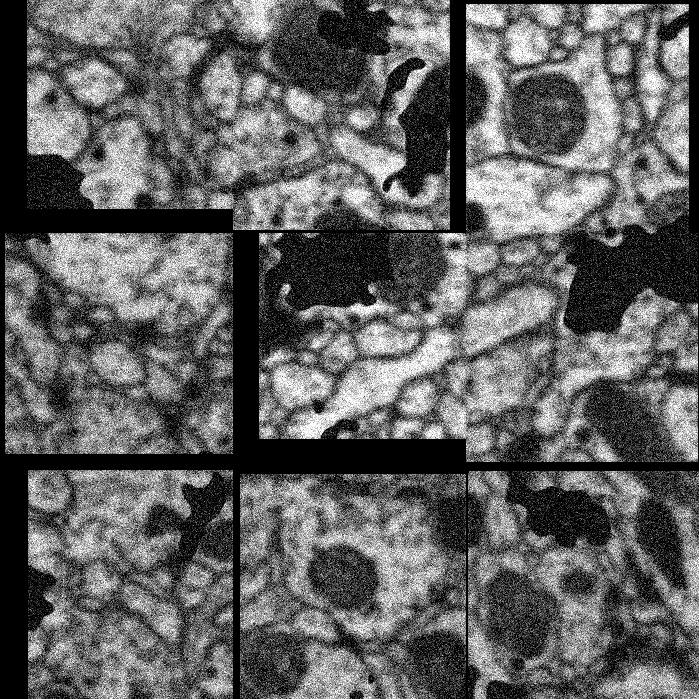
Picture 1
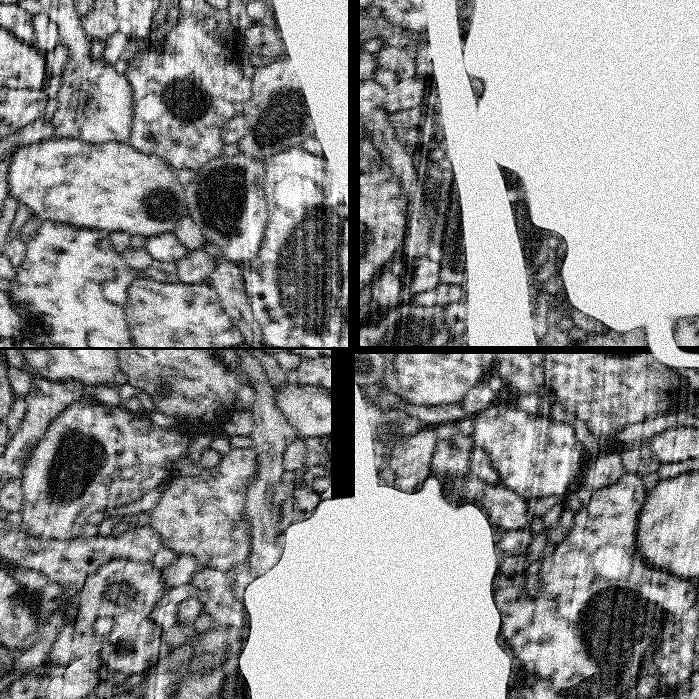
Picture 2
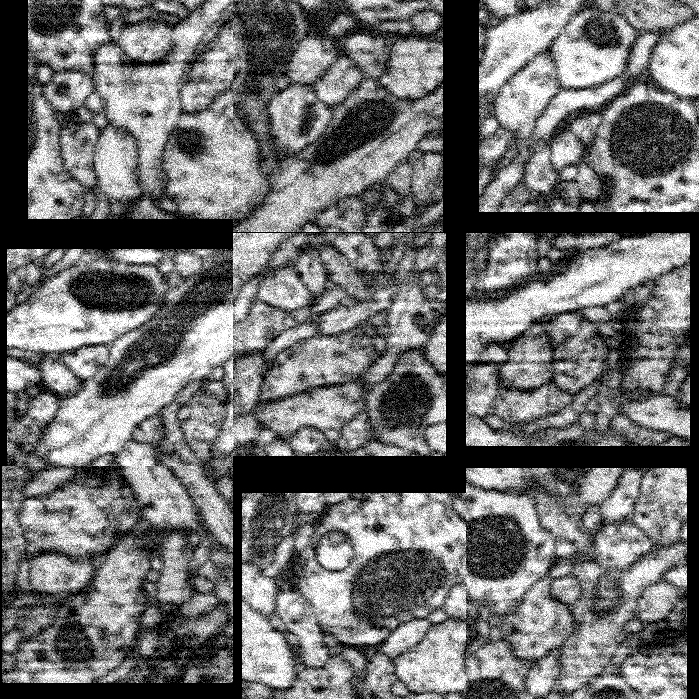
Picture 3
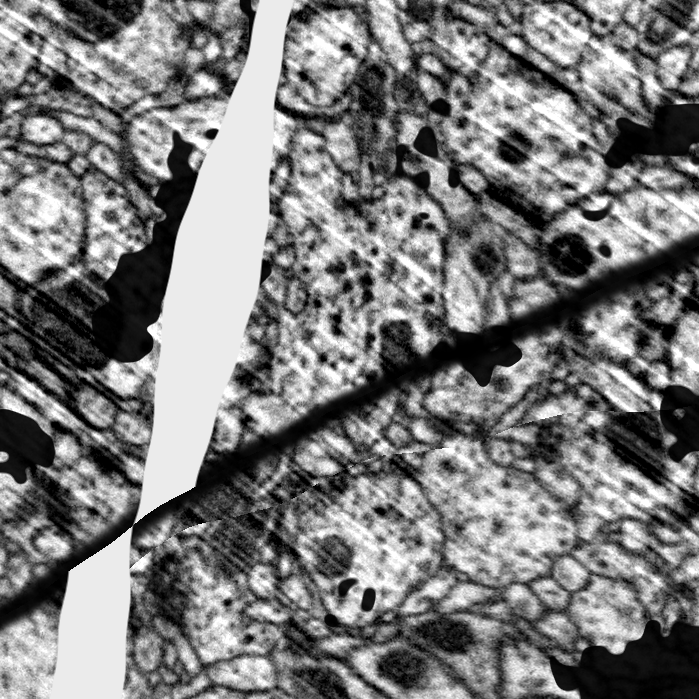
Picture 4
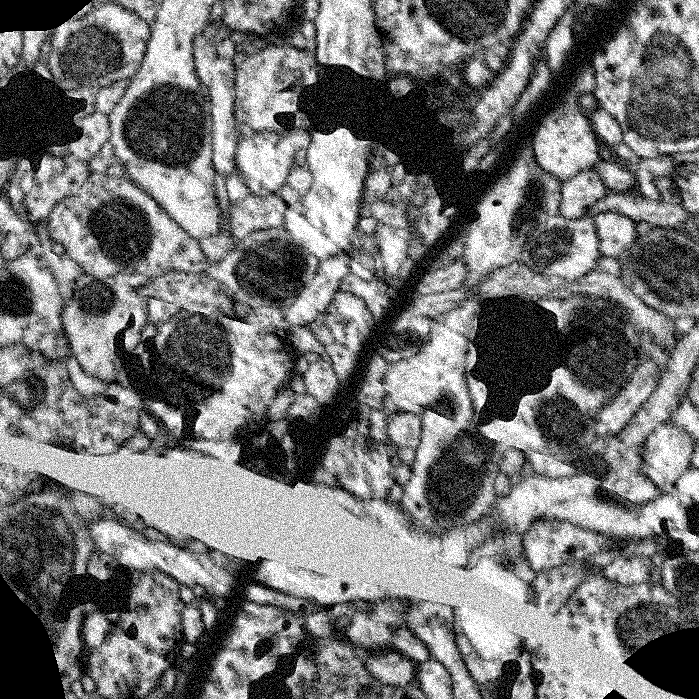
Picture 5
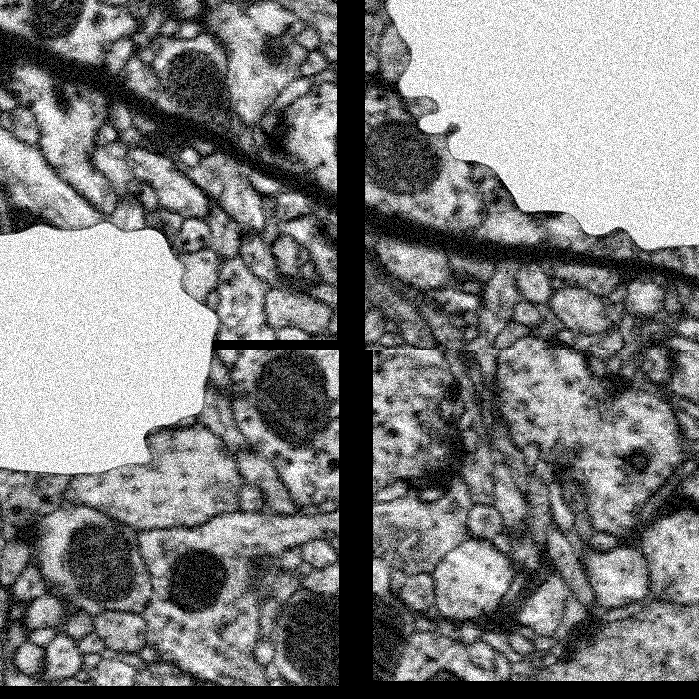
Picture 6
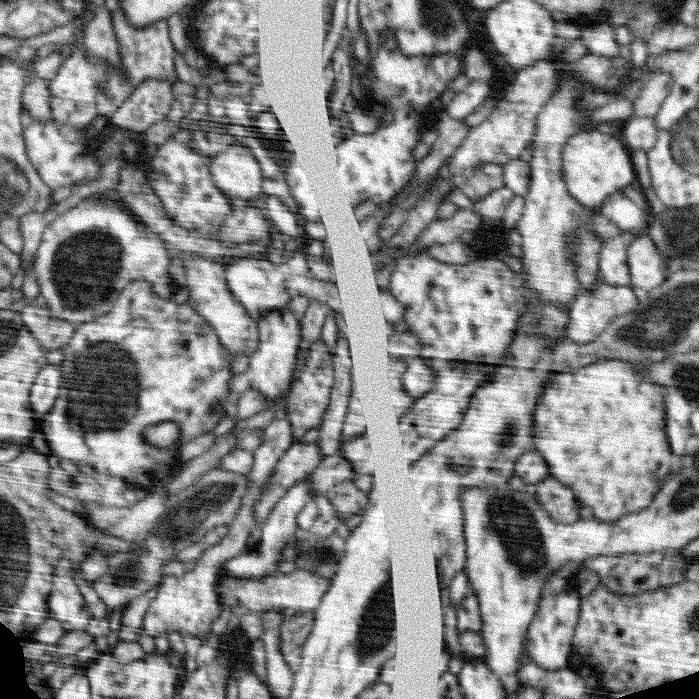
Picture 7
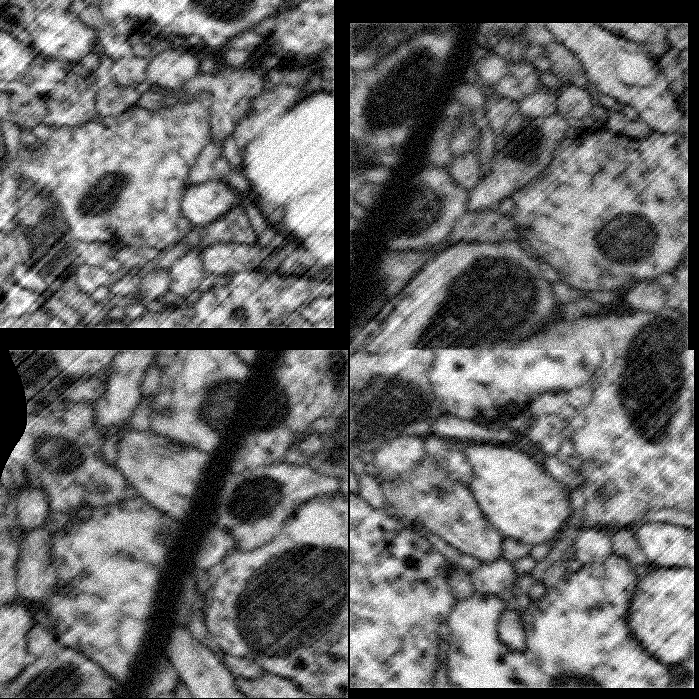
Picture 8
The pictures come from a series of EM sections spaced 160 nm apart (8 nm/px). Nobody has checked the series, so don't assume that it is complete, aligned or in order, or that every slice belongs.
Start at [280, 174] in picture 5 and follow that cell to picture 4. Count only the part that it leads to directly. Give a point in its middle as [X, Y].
[97, 409]

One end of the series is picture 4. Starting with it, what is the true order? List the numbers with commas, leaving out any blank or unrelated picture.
4, 2, 8, 1, 6, 7, 3, 5

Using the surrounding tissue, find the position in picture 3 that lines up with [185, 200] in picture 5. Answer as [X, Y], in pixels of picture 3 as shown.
[501, 476]

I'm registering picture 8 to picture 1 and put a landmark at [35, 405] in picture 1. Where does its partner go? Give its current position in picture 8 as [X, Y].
[235, 134]

